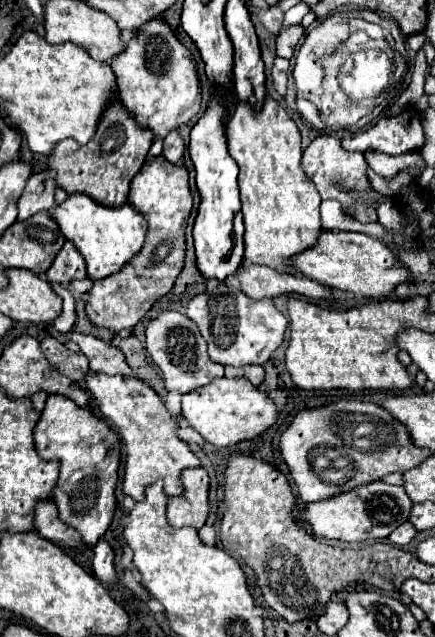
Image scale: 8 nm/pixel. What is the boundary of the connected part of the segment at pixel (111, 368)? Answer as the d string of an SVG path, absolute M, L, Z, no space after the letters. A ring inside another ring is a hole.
M69 332L69 334L55 334L63 344L67 340L77 342L81 352L89 358L89 366L93 372L105 372L105 374L119 374L123 378L137 378L133 370L127 366L125 356L119 348L89 336L89 334L79 334L79 332Z

